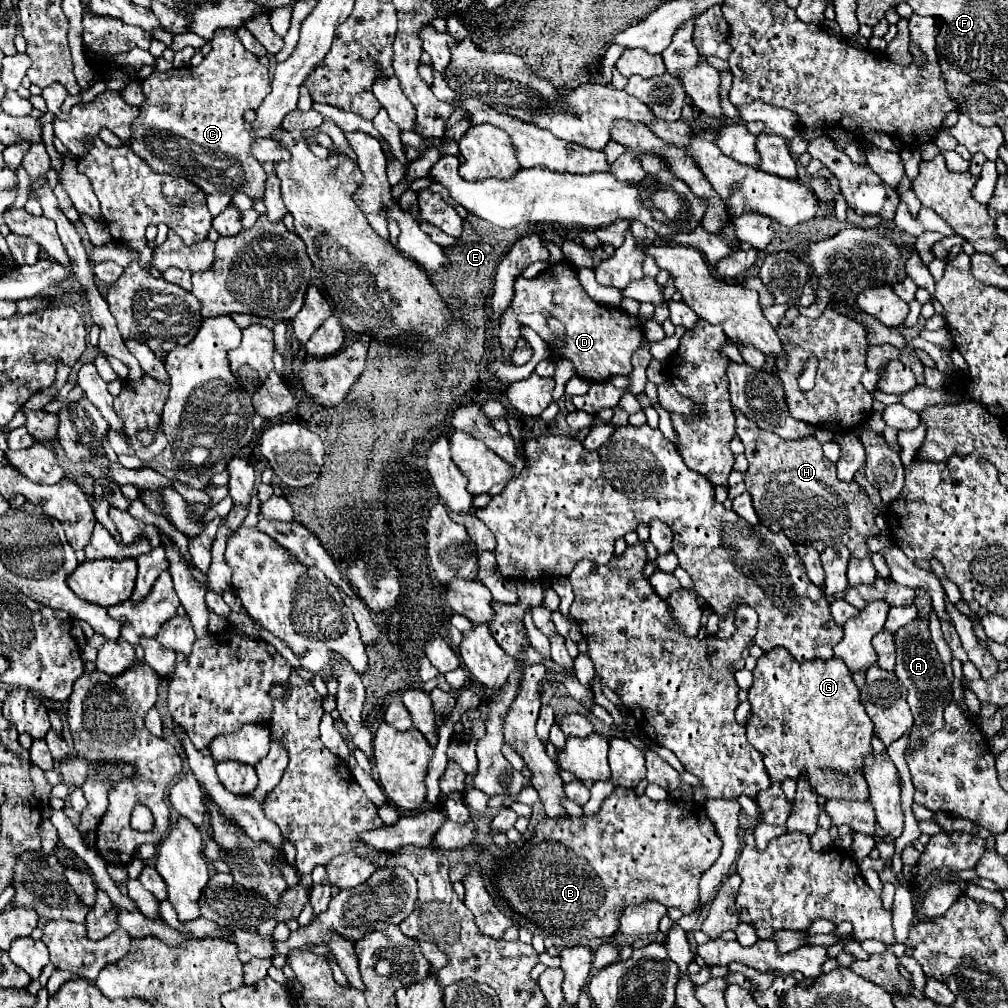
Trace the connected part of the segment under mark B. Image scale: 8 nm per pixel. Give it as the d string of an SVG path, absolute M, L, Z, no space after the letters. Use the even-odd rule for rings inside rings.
M614 787L612 795L604 799L600 811L592 817L542 819L522 849L518 847L512 855L498 861L490 891L498 903L506 903L544 933L558 935L564 941L608 939L618 931L620 915L628 905L656 901L668 909L676 907L682 913L692 913L698 905L700 875L712 867L718 855L720 837L708 815L704 815L704 805L684 799L652 801L646 795L638 797L632 789ZM540 891L550 899L550 905L540 905ZM604 895L606 905L598 905L596 899Z

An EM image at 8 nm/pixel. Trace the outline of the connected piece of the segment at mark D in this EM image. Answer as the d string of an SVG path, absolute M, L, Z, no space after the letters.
M560 261L556 265L550 265L546 271L542 271L534 279L518 277L516 281L516 295L510 305L510 309L504 313L502 325L500 325L500 345L504 351L504 359L510 359L510 353L514 351L516 343L502 343L508 341L508 337L518 339L522 327L534 329L544 341L550 339L552 331L548 331L548 319L560 319L564 325L564 345L560 355L554 355L554 361L566 359L574 365L574 373L580 379L592 381L592 383L604 383L614 375L630 375L632 373L632 355L640 349L640 343L644 339L642 323L628 315L622 307L606 307L602 303L596 303L584 287L580 287L580 281L576 279L576 267L568 261Z

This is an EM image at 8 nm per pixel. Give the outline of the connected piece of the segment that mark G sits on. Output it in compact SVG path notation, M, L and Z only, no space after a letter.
M776 647L758 659L754 669L754 685L748 691L748 701L752 705L754 717L748 721L748 743L756 747L764 755L764 765L772 779L772 787L768 791L758 793L756 805L762 811L764 823L784 825L788 819L788 803L780 789L784 779L798 779L800 773L806 773L816 793L824 799L858 799L866 801L870 797L868 783L864 779L864 759L872 755L872 721L860 705L860 691L852 681L852 675L842 659L814 659L806 663L798 663L784 647Z

